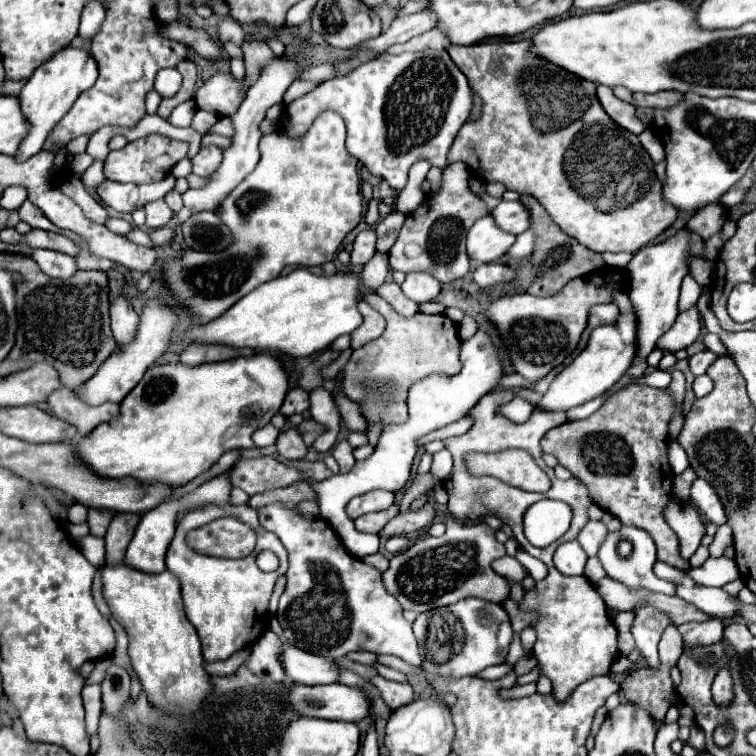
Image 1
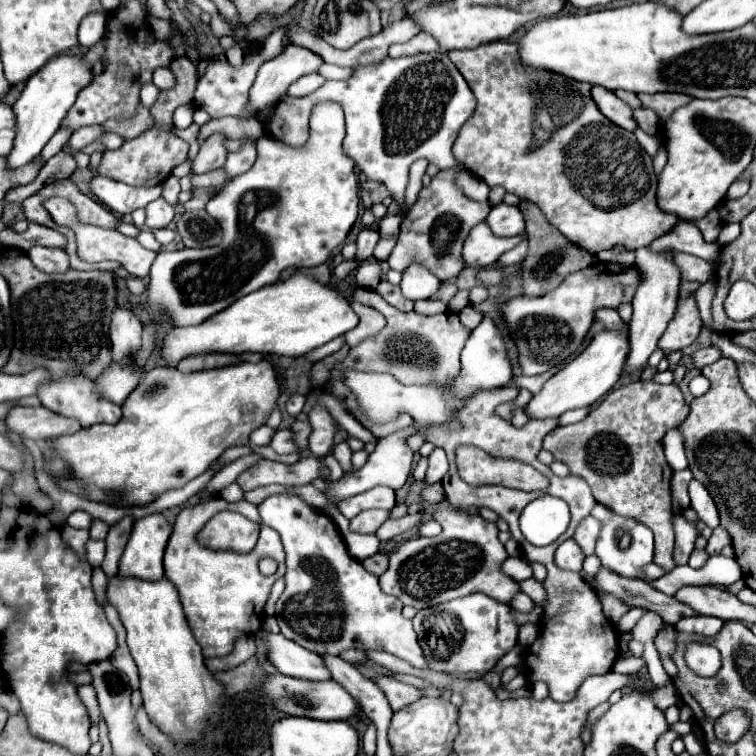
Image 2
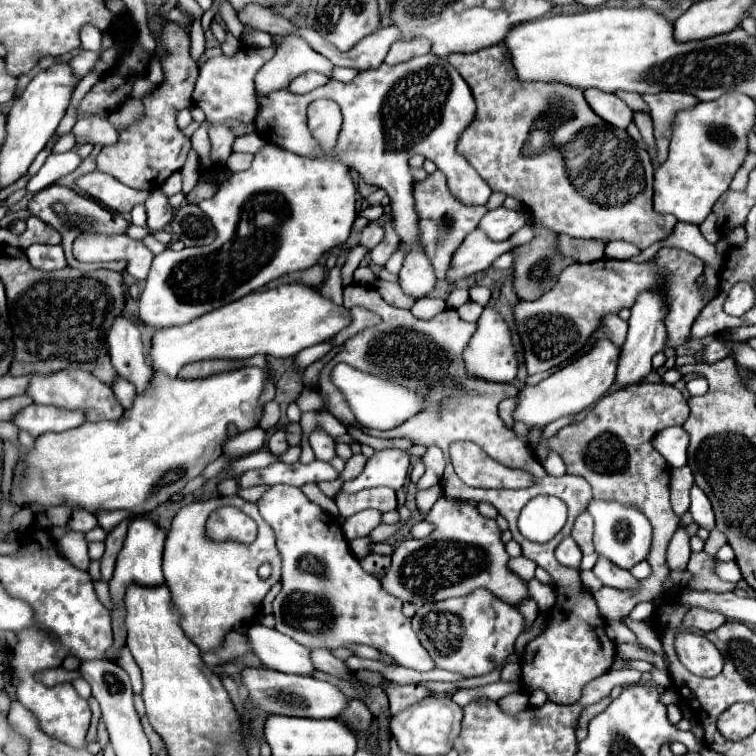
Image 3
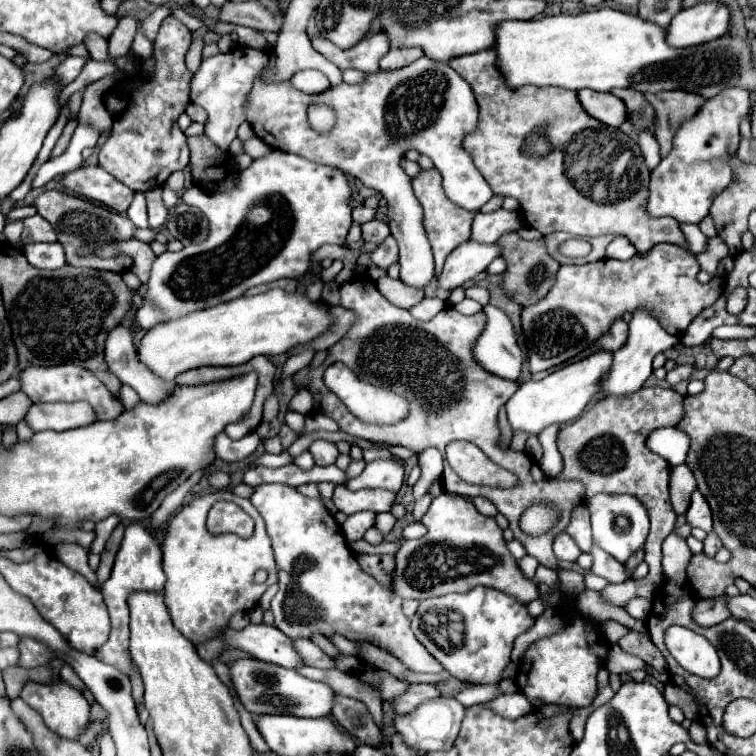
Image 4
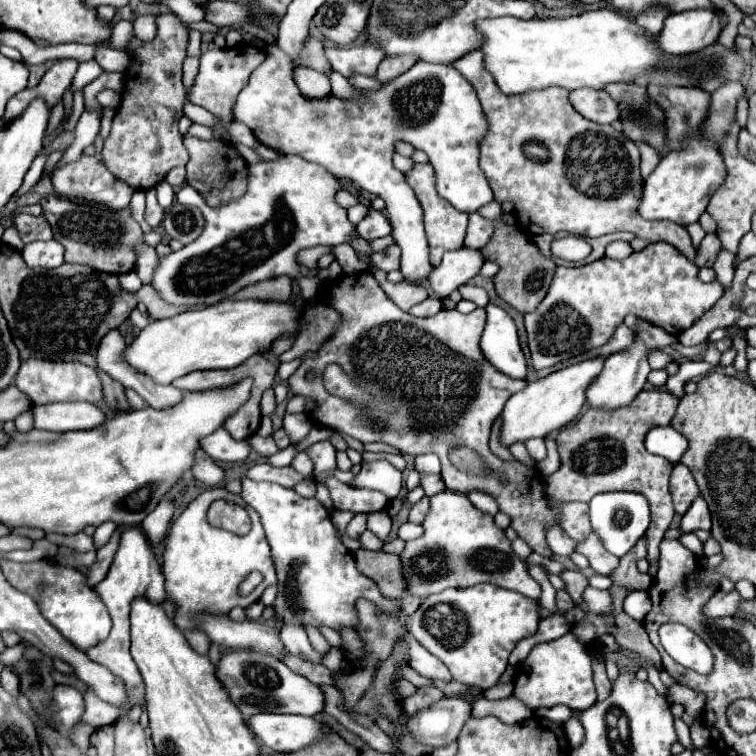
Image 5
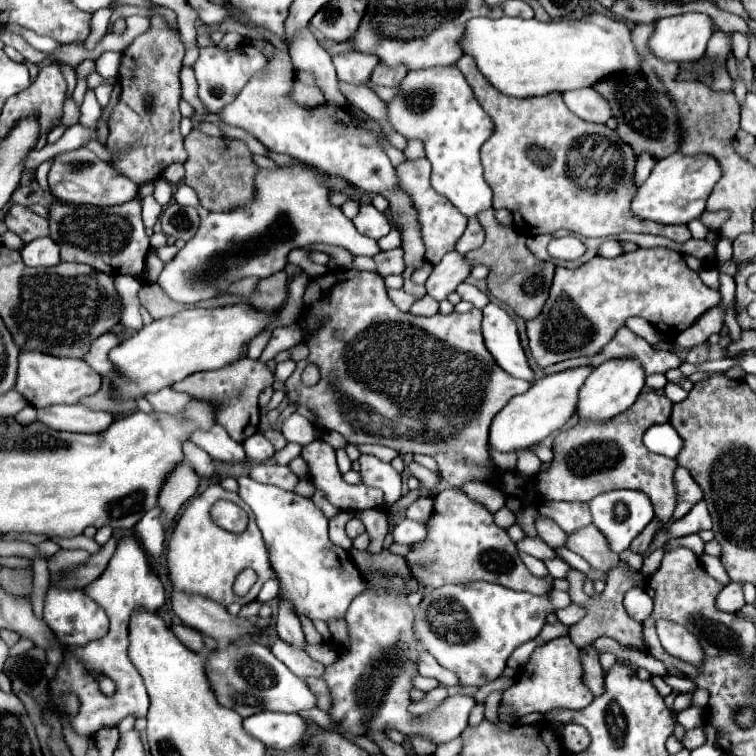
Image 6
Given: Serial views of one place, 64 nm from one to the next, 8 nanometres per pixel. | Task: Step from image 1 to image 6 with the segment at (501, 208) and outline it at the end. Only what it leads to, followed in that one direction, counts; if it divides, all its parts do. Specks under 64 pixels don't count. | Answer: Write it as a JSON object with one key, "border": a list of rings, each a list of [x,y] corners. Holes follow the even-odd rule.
{"border":[[[470,220],[468,222],[468,228],[464,230],[464,234],[462,234],[462,238],[456,242],[456,252],[460,252],[460,254],[468,254],[470,250],[476,250],[476,248],[480,248],[484,244],[484,230],[482,230],[482,226],[480,226],[480,222],[478,220]]]}

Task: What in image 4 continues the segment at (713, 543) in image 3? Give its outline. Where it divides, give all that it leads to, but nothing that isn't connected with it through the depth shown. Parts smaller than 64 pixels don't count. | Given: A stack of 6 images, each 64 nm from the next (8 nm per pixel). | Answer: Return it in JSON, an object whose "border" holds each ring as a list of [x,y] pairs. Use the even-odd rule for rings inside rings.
{"border":[[[710,532],[708,538],[704,540],[704,554],[706,554],[706,556],[714,556],[720,548],[722,548],[722,542],[716,538],[714,532]]]}

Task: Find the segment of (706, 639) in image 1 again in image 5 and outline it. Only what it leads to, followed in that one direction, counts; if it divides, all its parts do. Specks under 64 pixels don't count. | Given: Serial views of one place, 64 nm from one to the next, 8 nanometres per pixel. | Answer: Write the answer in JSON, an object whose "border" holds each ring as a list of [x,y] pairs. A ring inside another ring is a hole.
{"border":[[[718,590],[712,600],[706,604],[704,608],[704,614],[708,618],[718,618],[718,616],[732,616],[736,614],[736,608],[740,606],[740,592],[738,590],[730,590],[730,592],[724,592],[724,590]]]}

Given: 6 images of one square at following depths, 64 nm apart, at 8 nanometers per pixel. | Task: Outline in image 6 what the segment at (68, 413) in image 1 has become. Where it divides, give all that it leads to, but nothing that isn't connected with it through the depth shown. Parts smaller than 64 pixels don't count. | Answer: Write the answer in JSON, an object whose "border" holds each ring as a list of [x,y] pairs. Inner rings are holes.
{"border":[[[32,350],[20,352],[16,390],[34,408],[46,408],[52,404],[76,404],[80,398],[96,394],[100,390],[100,382],[102,376],[92,372],[92,368],[88,368],[86,362],[82,360],[58,358],[58,356],[48,356],[44,352],[32,352]]]}

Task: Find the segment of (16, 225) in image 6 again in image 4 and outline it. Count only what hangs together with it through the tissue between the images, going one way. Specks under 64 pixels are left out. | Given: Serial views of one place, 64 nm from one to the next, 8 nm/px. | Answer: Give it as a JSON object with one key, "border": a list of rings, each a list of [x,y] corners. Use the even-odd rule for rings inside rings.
{"border":[[[40,214],[24,218],[22,224],[24,224],[24,232],[22,232],[22,242],[24,244],[30,244],[30,242],[56,242],[54,228]]]}

